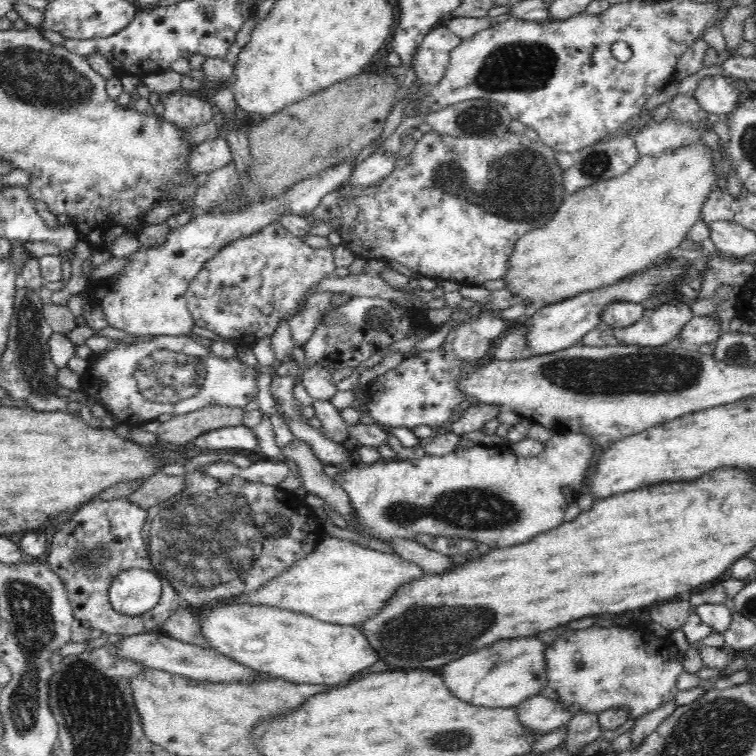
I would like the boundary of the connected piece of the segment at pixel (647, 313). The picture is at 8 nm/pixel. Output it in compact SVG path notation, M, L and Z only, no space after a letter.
M688 300L662 303L658 308L646 307L638 322L621 329L613 329L612 335L624 346L664 346L679 338L682 328L693 317Z

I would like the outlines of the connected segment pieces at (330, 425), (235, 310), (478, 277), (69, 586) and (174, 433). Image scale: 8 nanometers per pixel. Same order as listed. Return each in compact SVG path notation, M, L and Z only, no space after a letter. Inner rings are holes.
M314 400L315 416L321 421L321 431L334 442L348 446L353 452L356 446L349 436L347 423L340 416L340 412L331 401Z
M278 221L267 224L264 228L257 230L254 234L233 240L230 244L224 246L222 250L219 250L210 260L208 260L208 262L206 262L206 264L202 267L202 270L198 273L198 276L190 282L190 286L188 290L186 290L185 299L188 301L188 308L193 316L195 325L200 326L200 328L206 328L206 330L210 330L210 332L213 332L220 337L238 339L239 342L236 344L237 347L254 348L259 340L271 337L276 332L276 328L280 326L280 322L282 322L282 320L289 323L290 320L294 318L294 315L298 314L300 310L300 303L298 302L302 302L302 300L304 300L304 296L308 294L308 290L310 290L310 288L314 288L316 284L320 285L328 276L335 274L334 270L336 265L334 265L334 255L332 255L333 249L334 247L309 247L306 243L304 243L304 241L300 238L296 238L288 229L278 223Z
M432 130L424 133L408 156L397 159L390 176L366 188L346 184L326 194L312 214L304 218L311 226L318 219L331 221L340 217L341 226L334 237L355 256L396 260L421 277L438 282L454 280L462 285L483 285L506 276L510 254L518 239L548 224L562 204L564 169L558 165L554 152L541 140L533 142L510 131L484 138L444 136Z
M97 497L79 507L74 514L60 518L58 524L47 531L49 548L45 559L66 587L76 625L101 630L110 635L128 636L164 626L170 616L177 613L181 598L172 585L164 582L161 585L161 598L149 614L120 615L109 601L109 588L117 574L131 568L147 571L153 568L148 541L142 534L146 518L147 510L134 504L128 497L118 500Z
M206 406L186 415L174 415L171 420L161 423L156 430L156 436L167 446L188 444L205 432L221 429L229 426L240 426L243 424L245 410L242 408L231 408L230 406Z

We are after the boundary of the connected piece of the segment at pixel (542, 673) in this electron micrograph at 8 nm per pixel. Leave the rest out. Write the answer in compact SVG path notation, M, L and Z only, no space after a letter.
M536 635L498 639L490 646L448 662L437 672L448 690L461 701L488 708L516 707L540 695L540 690L546 686L546 648Z

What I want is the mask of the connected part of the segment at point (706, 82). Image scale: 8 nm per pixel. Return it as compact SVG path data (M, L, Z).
M719 75L701 78L692 94L708 114L725 117L744 100L730 79Z

